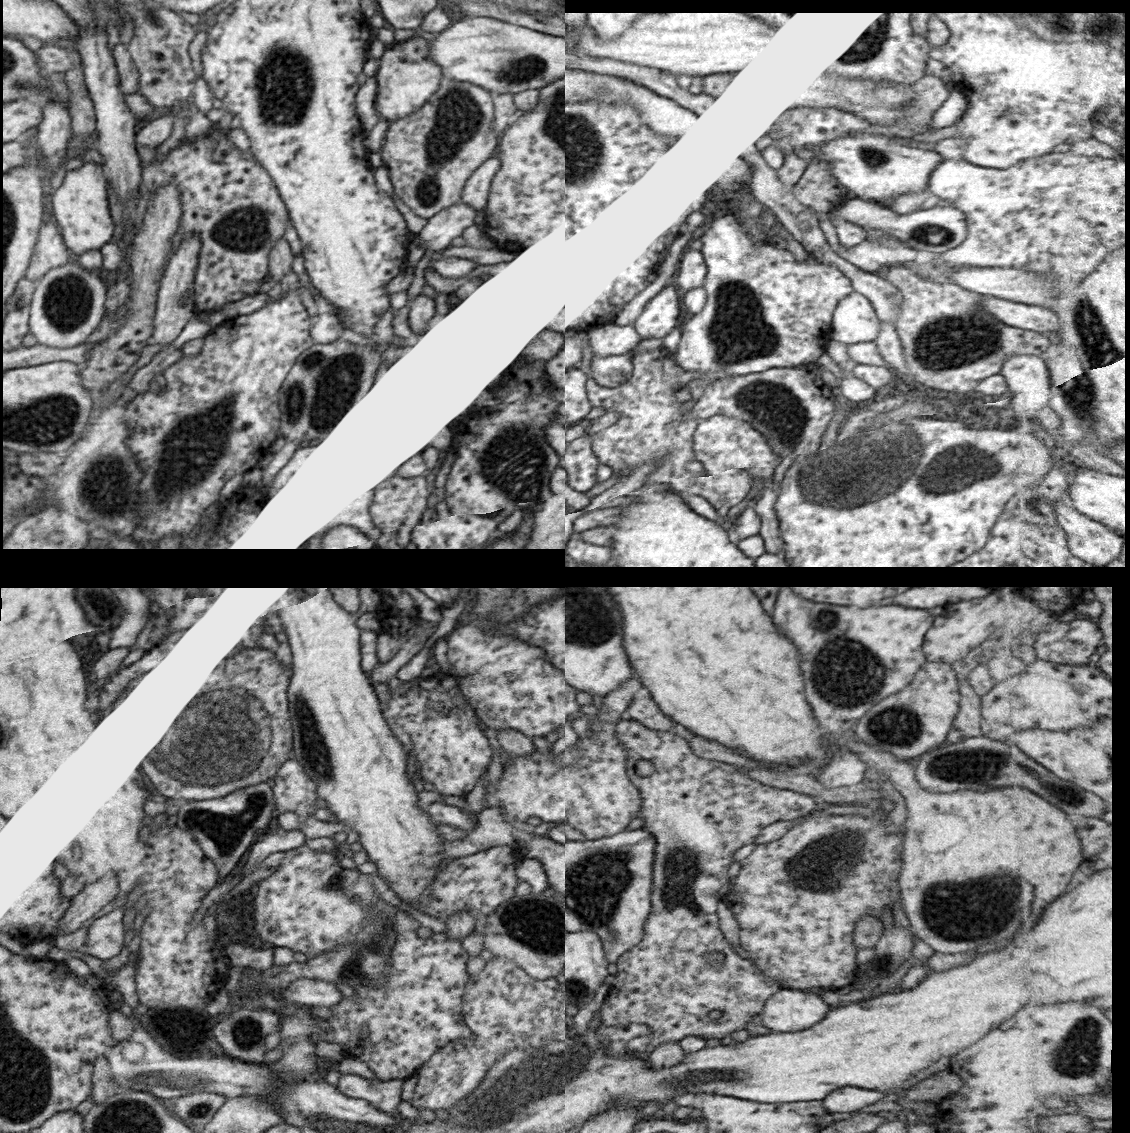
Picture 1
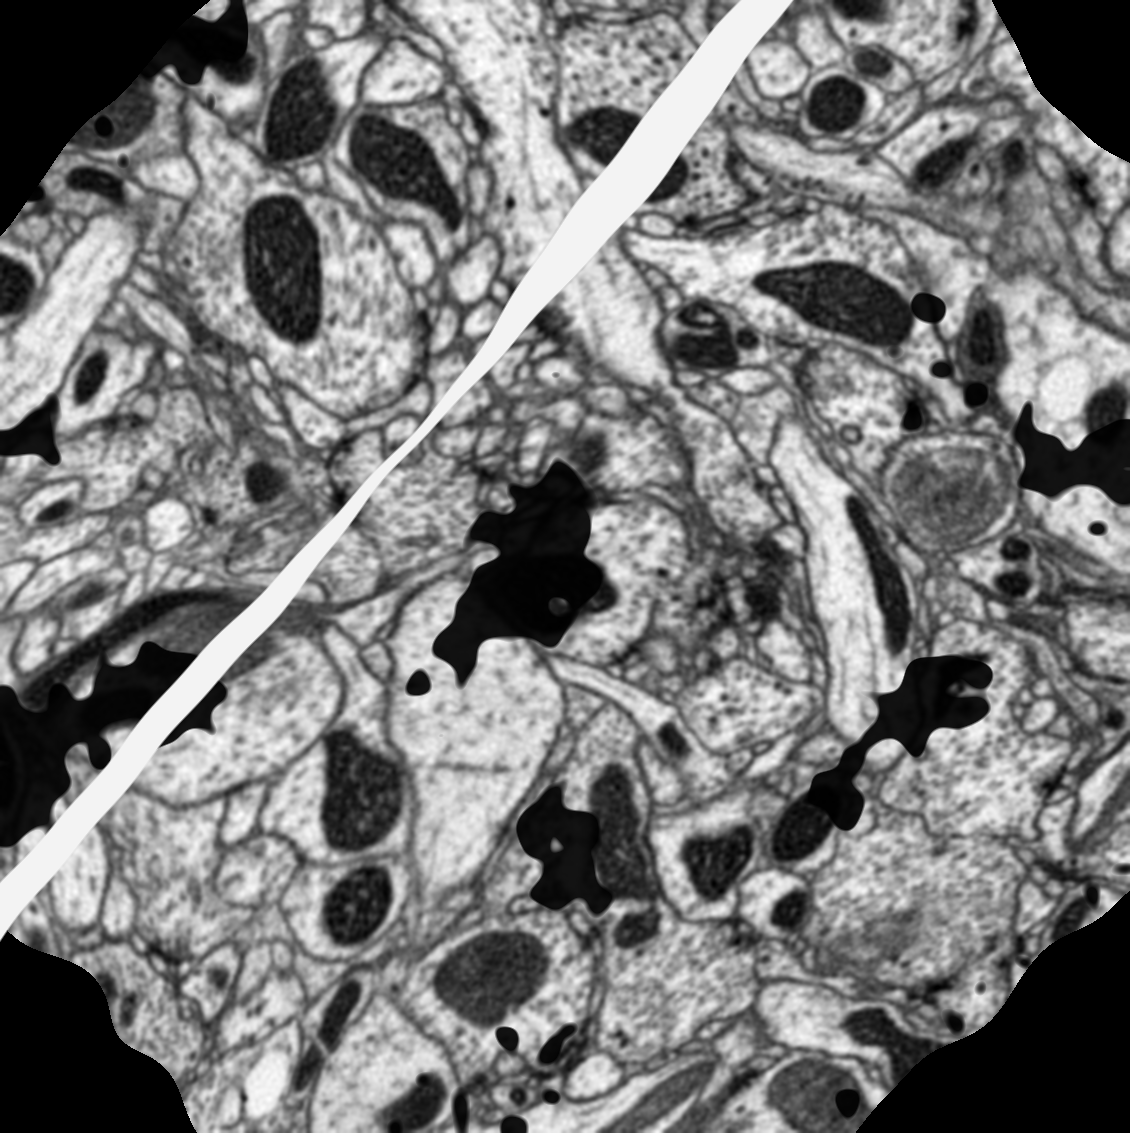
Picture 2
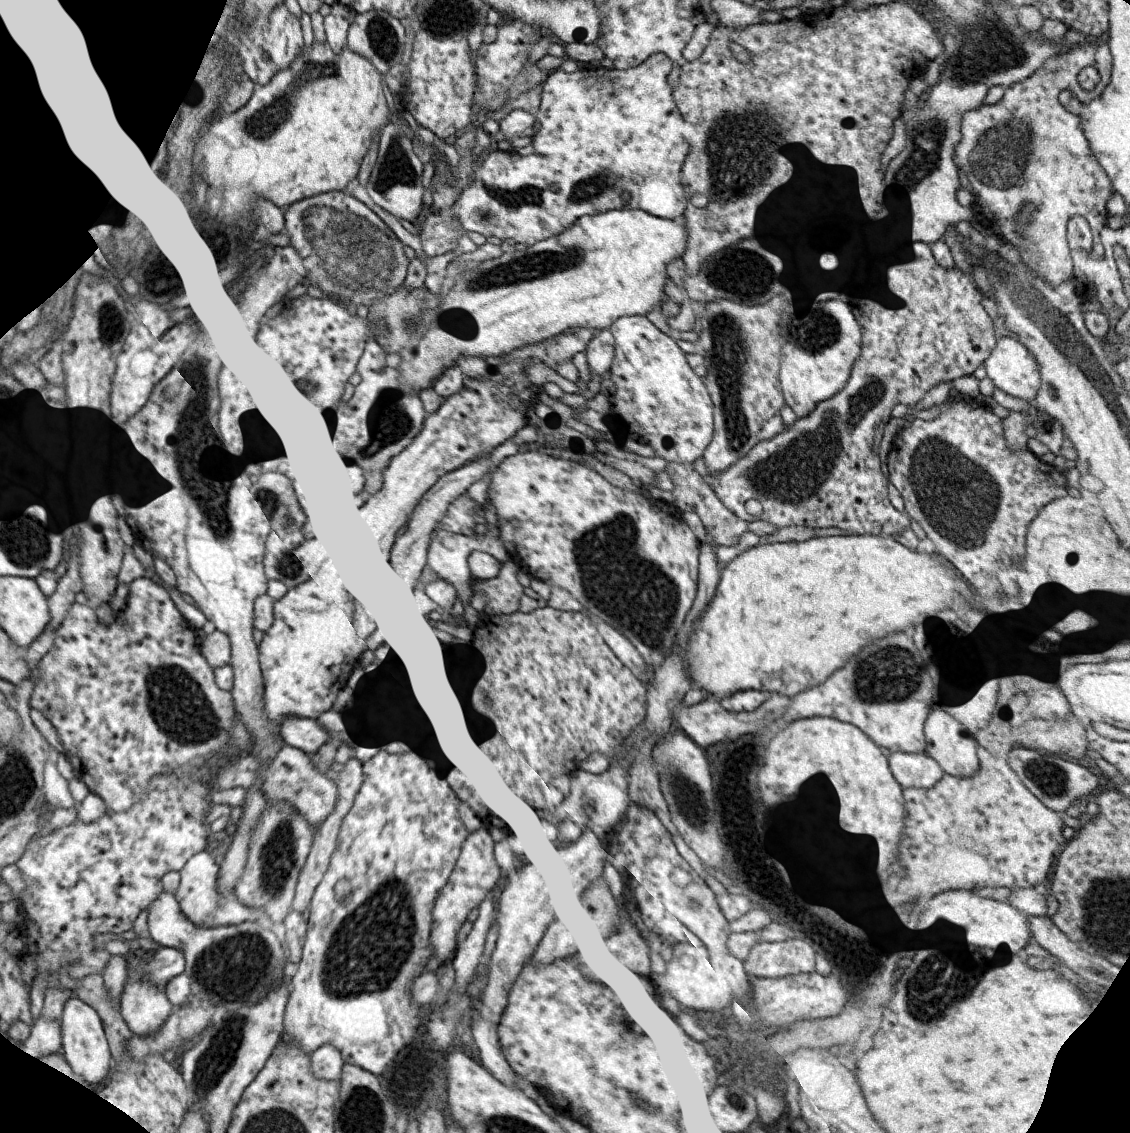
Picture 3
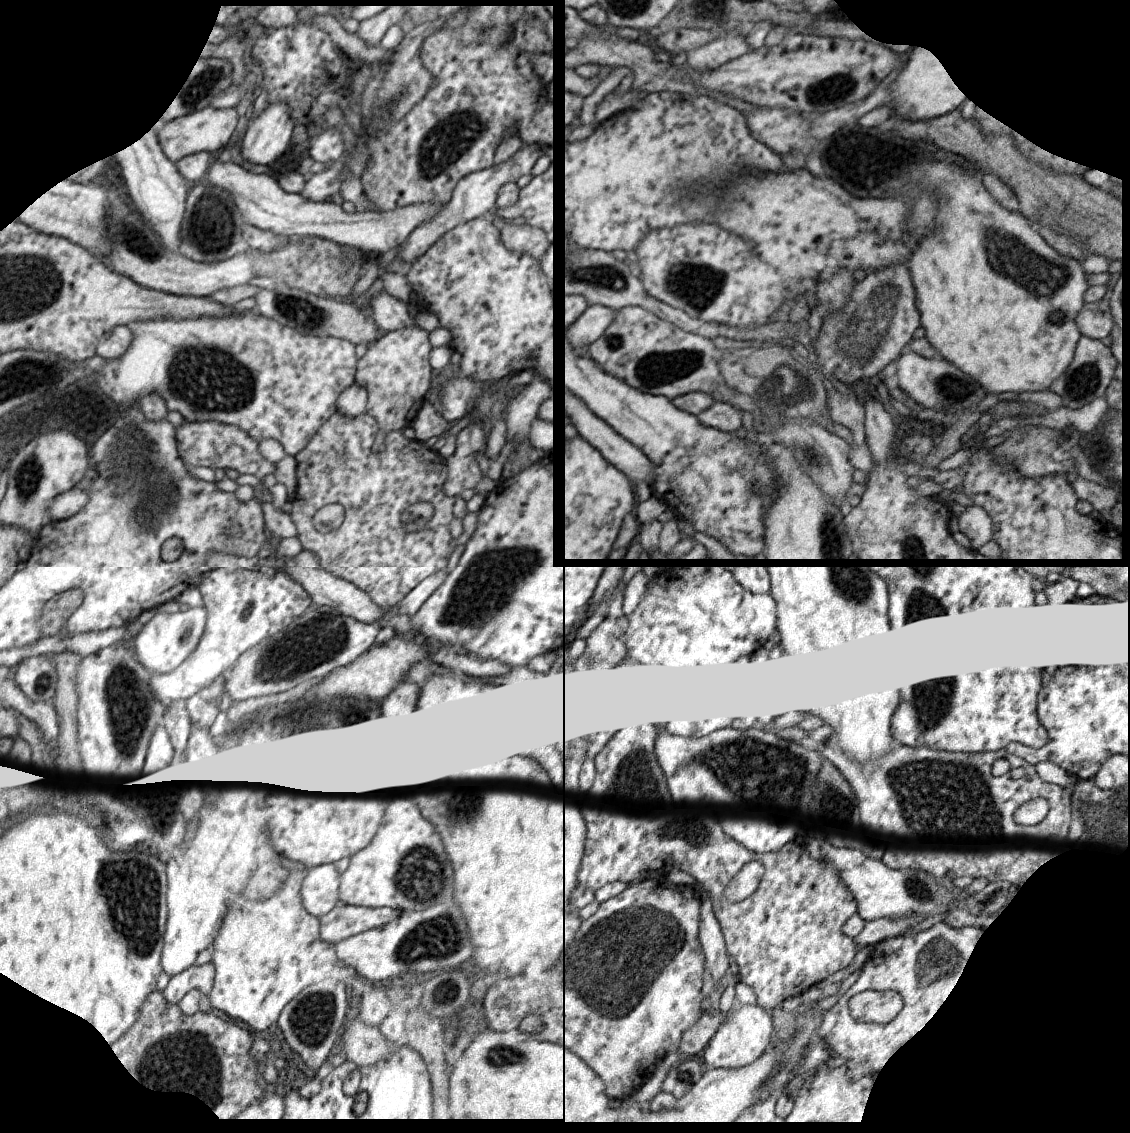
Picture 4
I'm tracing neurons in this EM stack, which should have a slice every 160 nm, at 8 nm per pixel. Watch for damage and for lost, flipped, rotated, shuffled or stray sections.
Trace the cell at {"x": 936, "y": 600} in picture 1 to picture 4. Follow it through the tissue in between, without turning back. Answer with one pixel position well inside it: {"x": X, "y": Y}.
{"x": 321, "y": 889}

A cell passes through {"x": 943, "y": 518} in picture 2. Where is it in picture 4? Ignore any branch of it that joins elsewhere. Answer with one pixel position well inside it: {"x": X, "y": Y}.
{"x": 869, "y": 333}

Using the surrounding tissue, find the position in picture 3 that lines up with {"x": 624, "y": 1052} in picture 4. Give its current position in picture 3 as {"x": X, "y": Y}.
{"x": 1036, "y": 484}

